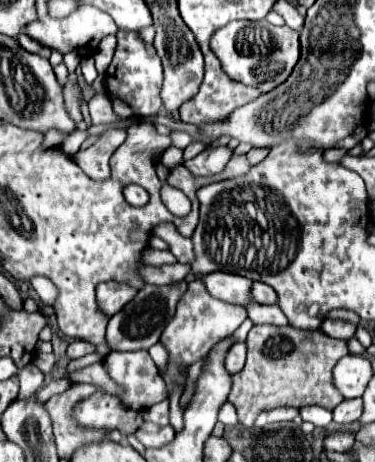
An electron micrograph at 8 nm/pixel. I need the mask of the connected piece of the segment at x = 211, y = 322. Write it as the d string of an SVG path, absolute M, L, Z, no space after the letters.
M192 280L188 284L188 290L178 300L176 314L172 316L172 320L164 328L164 334L160 336L160 344L168 352L168 366L166 366L164 372L160 372L160 376L164 378L164 382L168 386L168 396L172 394L172 388L176 384L180 388L184 388L186 370L194 362L200 362L218 340L234 334L234 330L244 320L246 320L244 306L236 306L236 304L228 304L228 302L212 298L200 280Z

